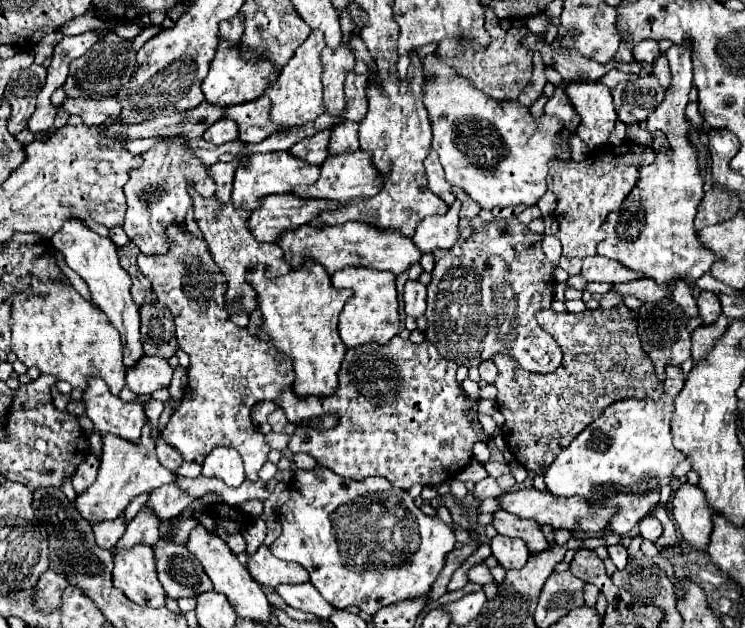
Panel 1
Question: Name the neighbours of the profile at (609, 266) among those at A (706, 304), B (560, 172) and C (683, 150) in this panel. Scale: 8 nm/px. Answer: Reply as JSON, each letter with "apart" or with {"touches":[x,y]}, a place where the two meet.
{"A":"apart","B":{"touches":[588,256]},"C":{"touches":[619,263]}}

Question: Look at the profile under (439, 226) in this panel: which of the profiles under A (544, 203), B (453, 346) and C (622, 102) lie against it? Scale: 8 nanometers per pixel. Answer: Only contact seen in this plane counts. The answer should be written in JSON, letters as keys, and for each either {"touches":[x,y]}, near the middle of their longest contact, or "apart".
{"A":"apart","B":{"touches":[453,242]},"C":"apart"}

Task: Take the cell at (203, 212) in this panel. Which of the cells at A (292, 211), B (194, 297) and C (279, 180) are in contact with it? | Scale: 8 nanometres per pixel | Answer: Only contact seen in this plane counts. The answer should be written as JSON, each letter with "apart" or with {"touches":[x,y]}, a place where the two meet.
{"A":{"touches":[251,232]},"B":{"touches":[221,273]},"C":{"touches":[240,208]}}

